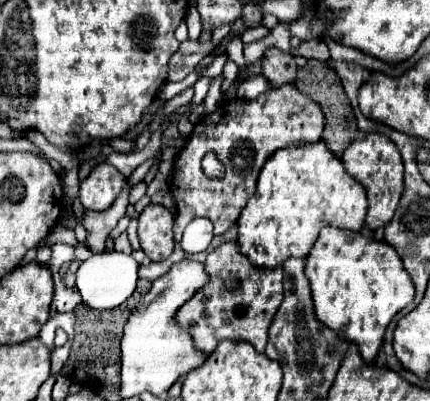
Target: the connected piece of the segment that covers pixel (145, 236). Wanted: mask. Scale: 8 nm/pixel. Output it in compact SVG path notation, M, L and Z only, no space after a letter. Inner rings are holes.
M147 205L139 215L139 241L151 261L163 261L173 253L173 215L161 205Z

